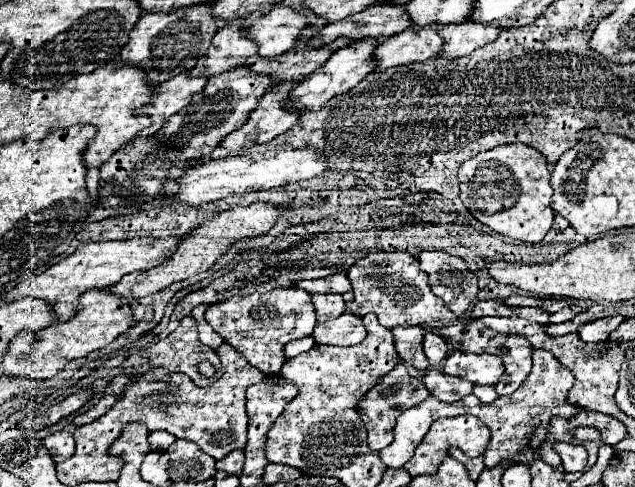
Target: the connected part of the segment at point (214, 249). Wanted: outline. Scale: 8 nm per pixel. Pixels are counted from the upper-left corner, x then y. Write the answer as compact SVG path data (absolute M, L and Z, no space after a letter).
M255 202L251 206L235 206L231 210L221 212L219 216L215 216L213 220L209 220L207 224L193 228L191 234L187 238L183 238L183 242L179 244L177 252L161 266L155 266L153 270L145 270L145 272L131 272L125 278L119 280L119 284L115 284L113 288L109 288L113 294L119 294L123 298L135 300L141 296L149 296L153 292L159 292L167 286L171 286L173 282L181 282L187 280L195 274L201 274L205 270L211 270L213 264L227 254L227 250L241 238L257 238L267 234L277 220L283 216L283 208L287 206L275 206L275 204L267 204L267 202Z

